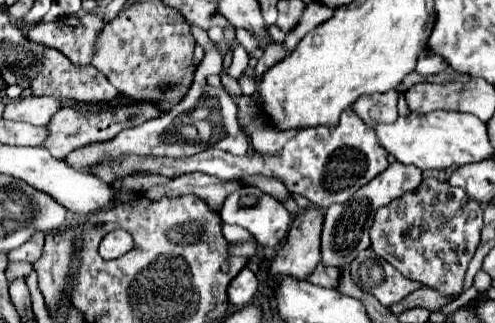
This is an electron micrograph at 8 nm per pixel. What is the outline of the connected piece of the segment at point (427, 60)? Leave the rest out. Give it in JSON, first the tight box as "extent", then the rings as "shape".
{"extent":[415,52,447,76],"shape":[[[423,52],[419,56],[419,60],[417,60],[417,68],[415,70],[421,76],[435,76],[435,74],[443,72],[445,68],[447,68],[447,62],[441,56],[437,56],[433,52]]]}

